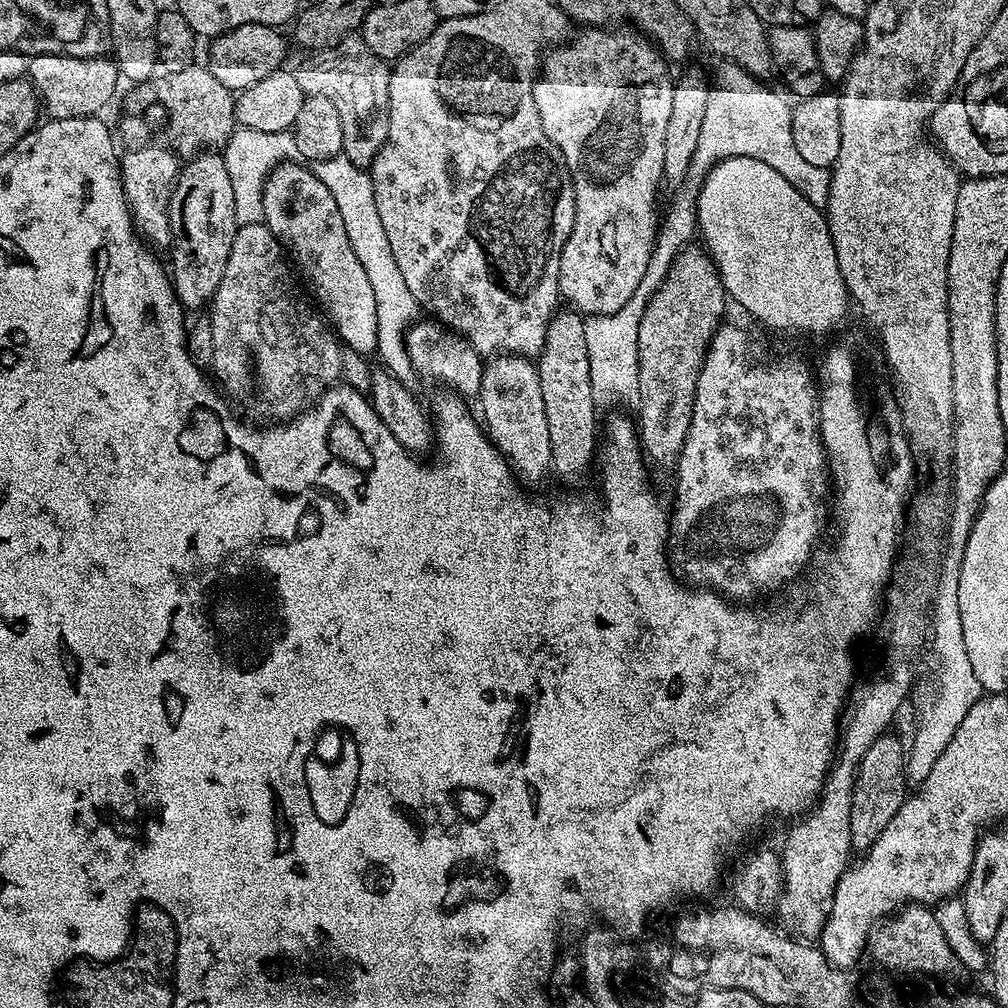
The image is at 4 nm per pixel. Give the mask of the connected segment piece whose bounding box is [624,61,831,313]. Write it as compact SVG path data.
M725 61L721 65L716 86L714 82L714 87L707 94L705 117L702 118L694 154L687 168L687 178L673 193L672 206L666 214L665 222L663 219L659 227L646 273L643 274L635 294L624 307L632 308L632 312L645 312L647 301L652 300L653 295L661 288L678 254L693 241L693 236L695 238L698 230L697 198L700 197L701 186L710 169L718 161L730 157L748 157L765 162L766 166L776 170L786 182L799 190L812 205L822 208L828 203L831 173L827 169L811 165L797 151L791 128L791 105L778 93L765 88L763 81L732 61Z

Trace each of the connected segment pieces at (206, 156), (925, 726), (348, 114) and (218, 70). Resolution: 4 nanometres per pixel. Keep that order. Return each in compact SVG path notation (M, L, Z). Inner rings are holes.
M204 150L199 154L191 157L181 167L180 174L176 178L176 185L172 187L172 197L170 198L170 206L168 207L168 217L170 218L170 230L172 231L172 239L170 241L170 249L172 248L172 268L170 264L170 275L172 277L172 287L176 289L176 297L184 305L185 309L200 308L211 305L212 296L218 290L218 286L222 282L222 274L226 274L226 262L230 258L230 246L234 246L234 234L238 227L234 218L234 189L230 182L230 174L226 174L226 162L223 155L217 154L212 150Z
M948 590L935 597L934 611L930 616L930 648L936 651L936 685L932 688L932 693L924 700L924 705L920 708L920 721L916 724L916 737L910 740L910 751L908 752L908 775L913 781L922 782L930 774L934 762L946 746L954 738L958 726L962 726L962 718L972 707L978 703L982 695L982 689L978 682L978 677L974 674L974 669L970 666L970 657L966 655L966 642L962 642L962 618L958 614L958 598L955 591Z
M356 34L345 36L332 48L313 51L308 57L309 60L302 61L300 68L295 69L298 86L302 86L305 97L317 96L334 102L334 110L338 110L342 118L342 146L344 147L342 154L347 160L354 162L354 166L367 169L378 154L378 150L388 141L387 127L382 125L388 115L389 65L376 57Z
M243 24L234 30L224 32L215 37L208 48L206 67L222 86L238 94L243 88L254 86L254 82L262 82L272 72L281 71L284 55L288 52L288 44L279 27L271 24Z

